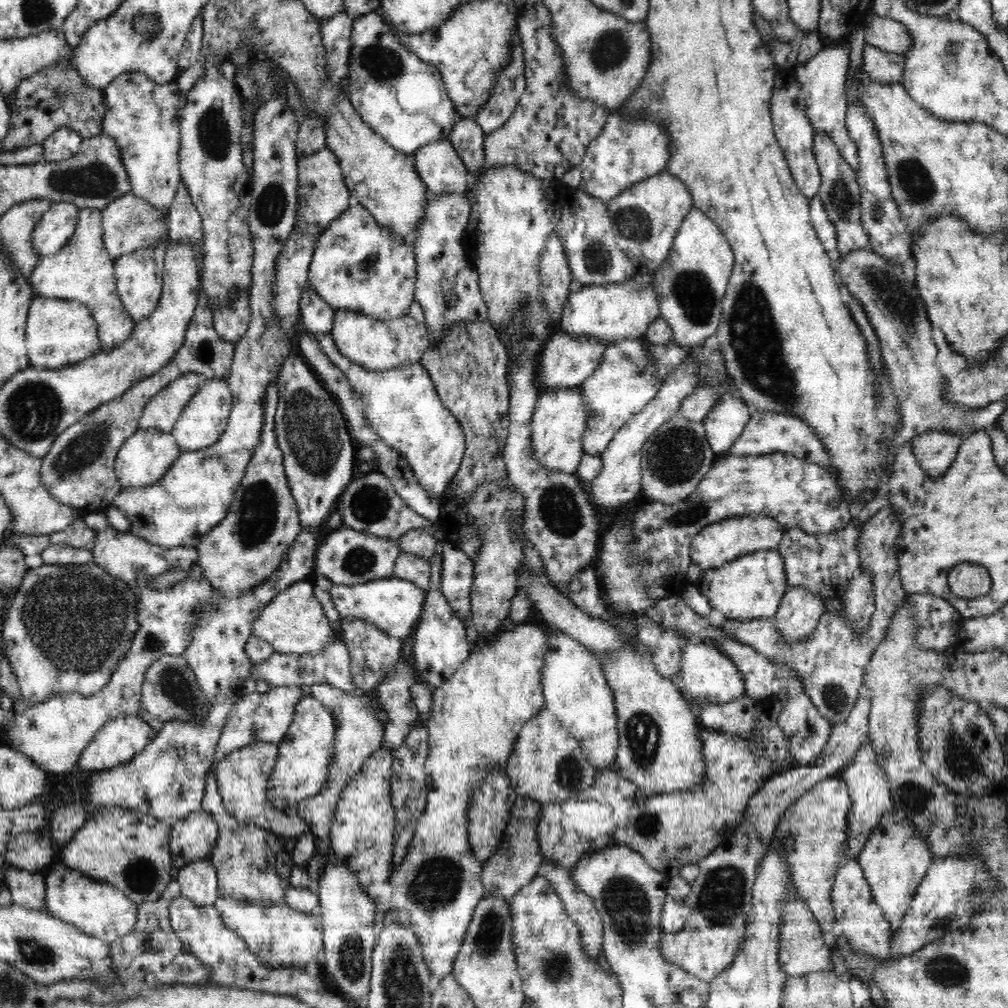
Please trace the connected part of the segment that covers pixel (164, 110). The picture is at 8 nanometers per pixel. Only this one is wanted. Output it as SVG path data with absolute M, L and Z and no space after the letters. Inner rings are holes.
M140 71L121 74L105 86L104 91L107 110L103 133L112 137L120 147L122 163L130 177L131 192L167 217L181 182L180 120L188 103L188 92L184 92L176 80L158 84Z

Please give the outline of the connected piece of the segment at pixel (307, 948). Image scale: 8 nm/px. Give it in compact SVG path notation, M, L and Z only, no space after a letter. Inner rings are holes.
M218 897L215 907L224 919L225 925L231 928L240 938L247 942L248 948L264 964L272 966L304 966L310 960L321 958L323 952L323 926L321 915L317 912L302 913L288 906L287 903L266 906L262 903L247 903L238 899Z

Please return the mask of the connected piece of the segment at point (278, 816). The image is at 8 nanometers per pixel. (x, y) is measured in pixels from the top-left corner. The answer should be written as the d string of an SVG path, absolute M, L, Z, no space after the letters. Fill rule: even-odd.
M259 742L240 748L228 754L222 762L217 764L217 789L222 804L239 821L260 828L267 828L289 840L298 839L308 833L309 827L297 814L288 815L285 811L276 808L269 799L271 776L278 758L278 744Z

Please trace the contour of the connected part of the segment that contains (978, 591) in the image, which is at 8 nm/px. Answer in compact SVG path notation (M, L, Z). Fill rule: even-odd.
M960 562L952 566L947 574L951 594L960 599L978 599L990 594L992 580L988 569L973 562Z

